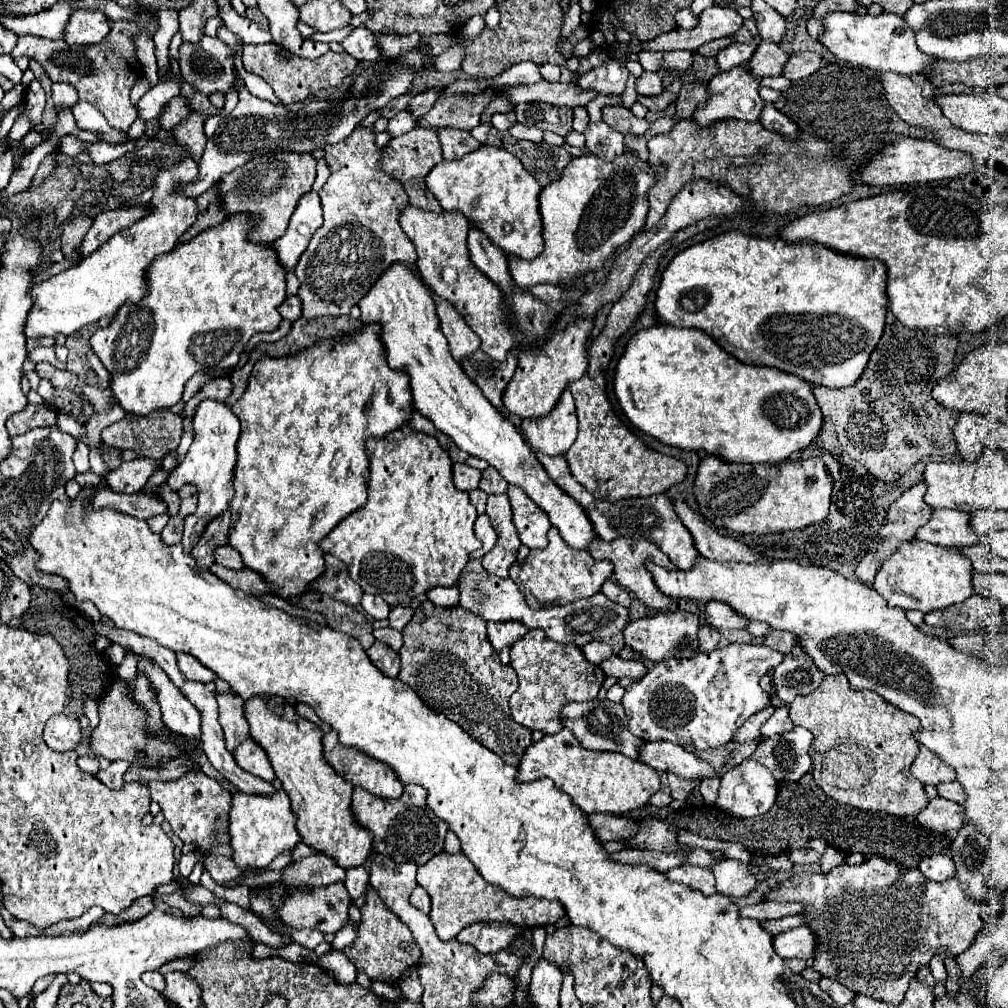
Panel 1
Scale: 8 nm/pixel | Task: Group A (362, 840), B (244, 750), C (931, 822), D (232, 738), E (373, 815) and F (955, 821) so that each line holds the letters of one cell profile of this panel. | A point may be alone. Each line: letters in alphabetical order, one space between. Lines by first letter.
A
B
C F
D
E

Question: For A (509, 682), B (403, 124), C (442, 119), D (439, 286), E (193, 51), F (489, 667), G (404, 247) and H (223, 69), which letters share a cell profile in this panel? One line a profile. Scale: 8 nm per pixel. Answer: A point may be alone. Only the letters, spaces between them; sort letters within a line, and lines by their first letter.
A F
B
C
D
E H
G

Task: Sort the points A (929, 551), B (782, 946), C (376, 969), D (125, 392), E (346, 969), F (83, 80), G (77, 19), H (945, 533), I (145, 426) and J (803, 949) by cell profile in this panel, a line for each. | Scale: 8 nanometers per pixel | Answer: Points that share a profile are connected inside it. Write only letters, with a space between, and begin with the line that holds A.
A
B J
C
D
E
F
G
H
I

